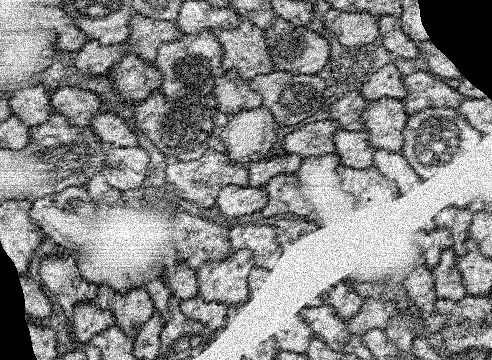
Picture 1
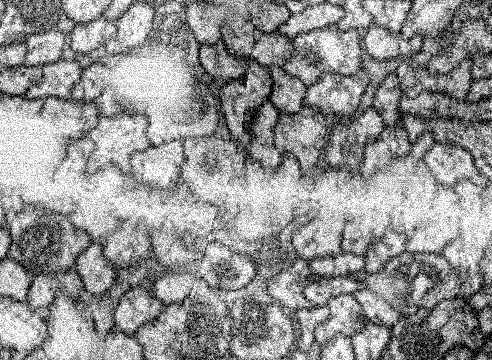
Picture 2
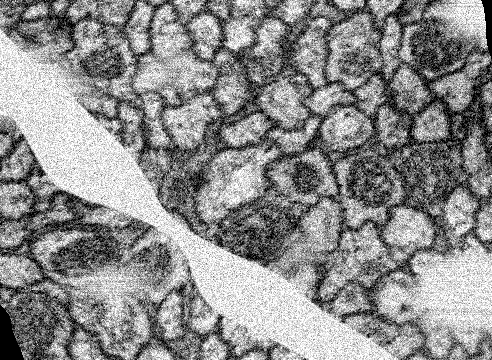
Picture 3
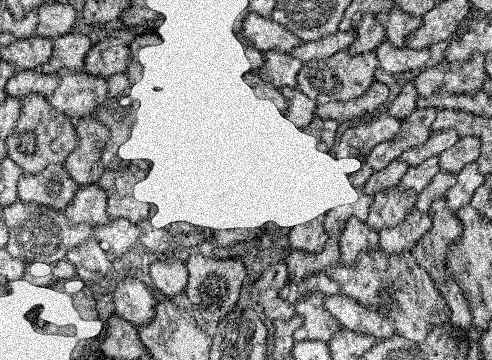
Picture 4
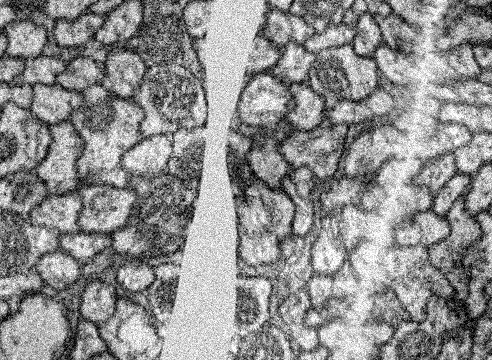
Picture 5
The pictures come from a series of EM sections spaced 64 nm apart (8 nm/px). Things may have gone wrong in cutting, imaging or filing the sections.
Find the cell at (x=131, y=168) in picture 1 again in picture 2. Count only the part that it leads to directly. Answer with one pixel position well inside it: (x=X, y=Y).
(x=223, y=268)

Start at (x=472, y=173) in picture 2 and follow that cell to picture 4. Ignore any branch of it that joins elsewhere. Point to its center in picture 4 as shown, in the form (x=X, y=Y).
(x=465, y=152)

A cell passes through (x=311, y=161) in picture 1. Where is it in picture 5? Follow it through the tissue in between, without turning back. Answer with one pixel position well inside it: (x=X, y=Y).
(x=309, y=110)

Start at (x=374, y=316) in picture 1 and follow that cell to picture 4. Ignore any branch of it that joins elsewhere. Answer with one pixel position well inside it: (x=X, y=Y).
(x=405, y=104)

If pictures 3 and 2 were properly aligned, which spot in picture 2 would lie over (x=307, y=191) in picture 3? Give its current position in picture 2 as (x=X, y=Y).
(x=196, y=171)

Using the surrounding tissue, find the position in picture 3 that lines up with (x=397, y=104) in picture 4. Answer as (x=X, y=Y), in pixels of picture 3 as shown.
(x=297, y=14)

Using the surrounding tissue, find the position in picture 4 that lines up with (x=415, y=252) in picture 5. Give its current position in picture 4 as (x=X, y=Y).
(x=398, y=249)

